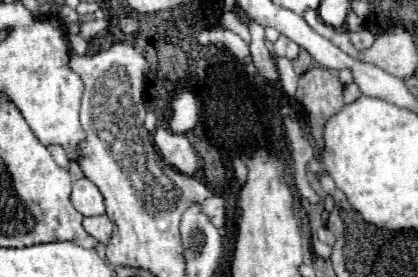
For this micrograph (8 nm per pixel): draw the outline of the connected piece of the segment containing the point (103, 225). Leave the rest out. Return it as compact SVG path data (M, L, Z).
M106 214L94 216L94 218L84 218L84 230L90 236L94 236L100 244L108 244L108 240L112 236L112 228L114 228L114 224Z

